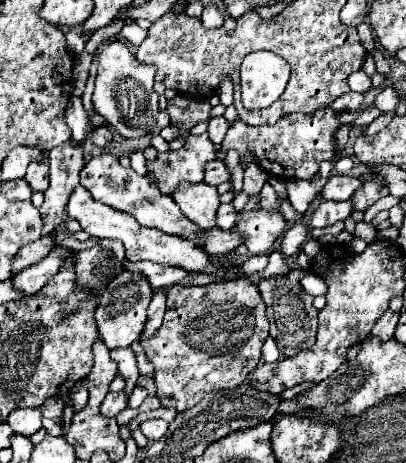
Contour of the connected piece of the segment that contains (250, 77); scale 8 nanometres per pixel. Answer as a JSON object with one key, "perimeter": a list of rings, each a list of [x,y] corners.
{"perimeter":[[[271,51],[249,53],[241,63],[241,97],[247,109],[265,109],[275,103],[289,81],[289,65]]]}

